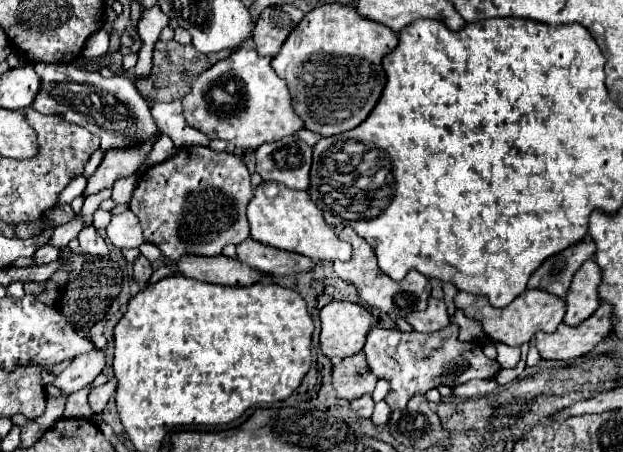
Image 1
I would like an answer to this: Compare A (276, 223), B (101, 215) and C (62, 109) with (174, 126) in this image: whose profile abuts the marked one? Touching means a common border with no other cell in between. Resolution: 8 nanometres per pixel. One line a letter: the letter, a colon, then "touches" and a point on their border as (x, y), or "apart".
A: apart
B: apart
C: touches (152, 116)

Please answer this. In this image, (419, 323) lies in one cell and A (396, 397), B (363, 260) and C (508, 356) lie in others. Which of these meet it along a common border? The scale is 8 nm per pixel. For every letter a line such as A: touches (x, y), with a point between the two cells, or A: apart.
A: touches (432, 332)
B: touches (419, 311)
C: apart

